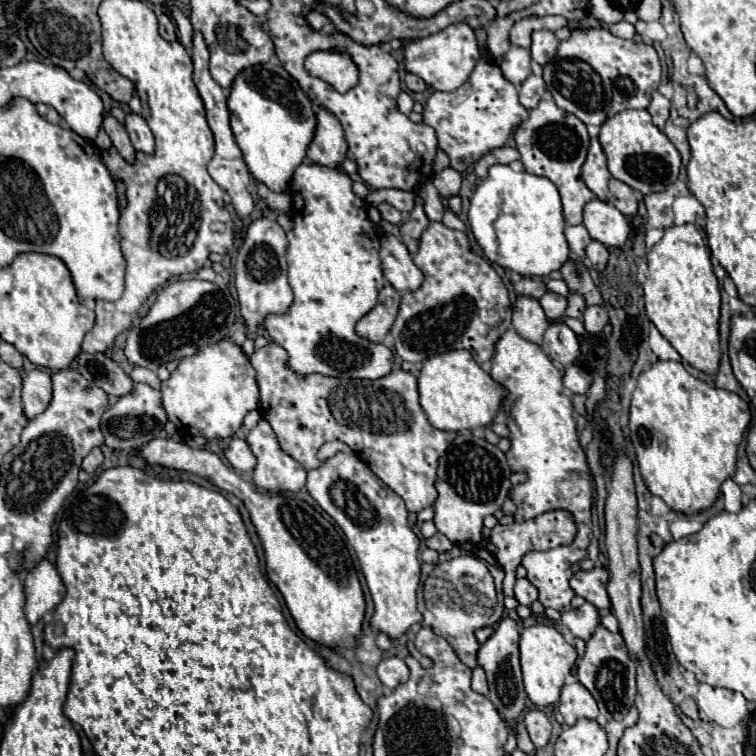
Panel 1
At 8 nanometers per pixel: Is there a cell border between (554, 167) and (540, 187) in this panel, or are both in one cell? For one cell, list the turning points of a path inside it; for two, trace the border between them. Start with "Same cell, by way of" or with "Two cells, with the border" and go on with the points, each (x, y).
Two cells, with the border (521, 168), (526, 169), (526, 172), (530, 172), (530, 174), (548, 178), (558, 188), (567, 225)

